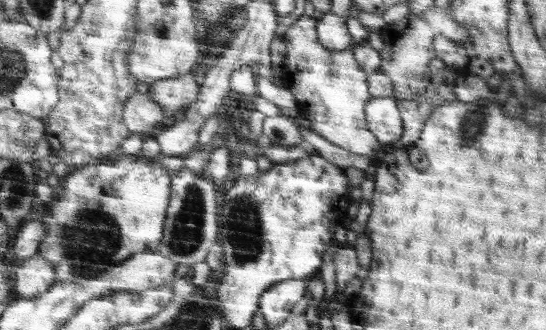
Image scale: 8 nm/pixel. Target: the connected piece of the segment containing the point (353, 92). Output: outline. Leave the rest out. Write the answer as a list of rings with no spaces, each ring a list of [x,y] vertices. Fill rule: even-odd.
[[[301,16],[283,37],[287,56],[283,65],[281,86],[287,89],[298,105],[307,109],[309,128],[330,143],[355,153],[375,156],[381,154],[383,145],[368,128],[365,105],[372,98],[368,90],[368,76],[355,60],[353,49],[327,50],[316,37],[316,17]]]

